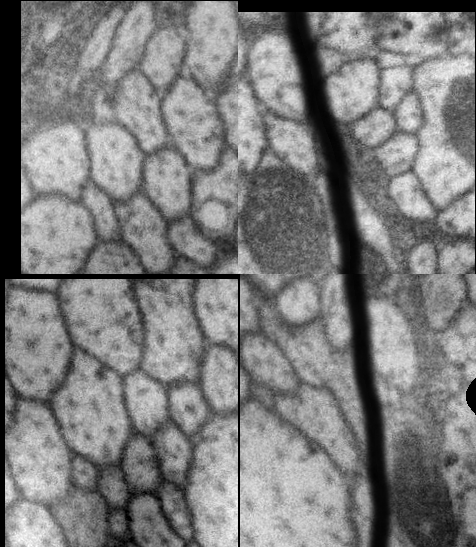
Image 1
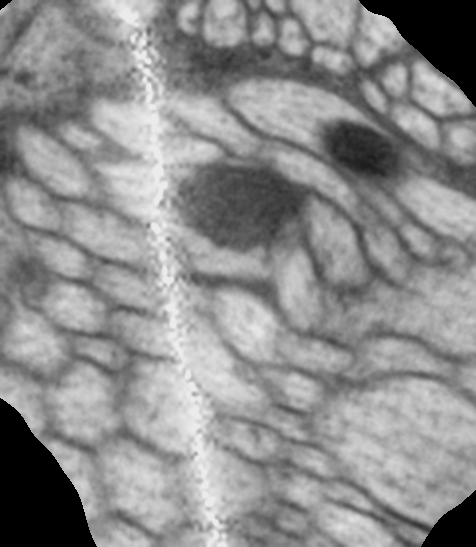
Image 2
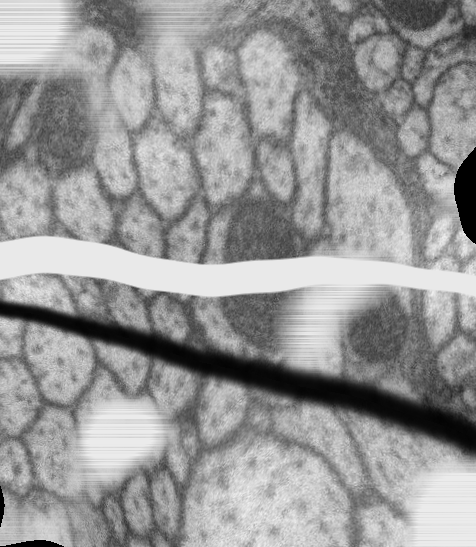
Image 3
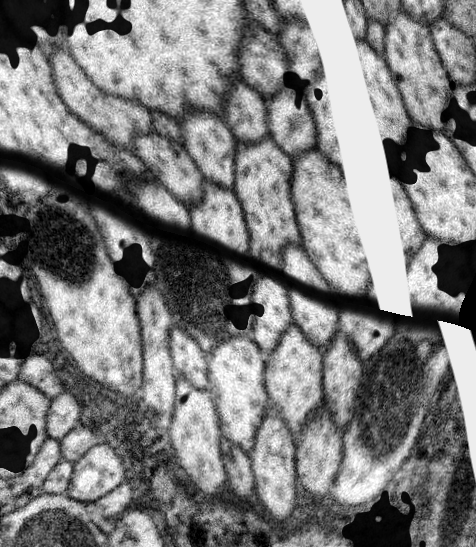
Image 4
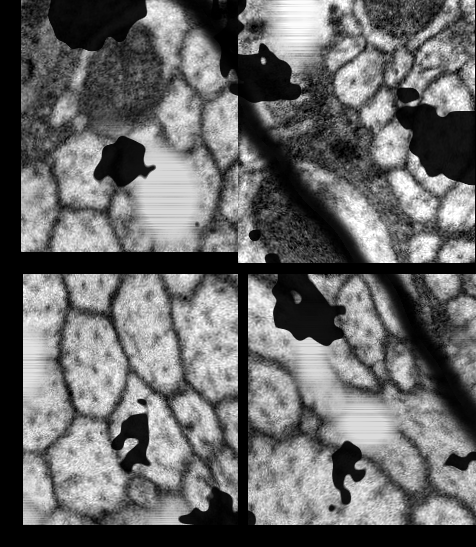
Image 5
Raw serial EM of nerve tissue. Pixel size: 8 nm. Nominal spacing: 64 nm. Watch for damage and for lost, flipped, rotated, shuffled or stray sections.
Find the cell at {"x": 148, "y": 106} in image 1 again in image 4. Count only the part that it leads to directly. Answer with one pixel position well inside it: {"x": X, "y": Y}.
{"x": 342, "y": 375}

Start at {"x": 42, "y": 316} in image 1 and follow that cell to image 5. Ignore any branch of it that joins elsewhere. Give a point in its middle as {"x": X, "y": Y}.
{"x": 95, "y": 365}

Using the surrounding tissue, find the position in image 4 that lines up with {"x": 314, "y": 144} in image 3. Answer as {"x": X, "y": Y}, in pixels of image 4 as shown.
{"x": 156, "y": 386}

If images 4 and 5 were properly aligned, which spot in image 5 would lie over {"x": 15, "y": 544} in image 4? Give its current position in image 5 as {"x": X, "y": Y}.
{"x": 441, "y": 2}

